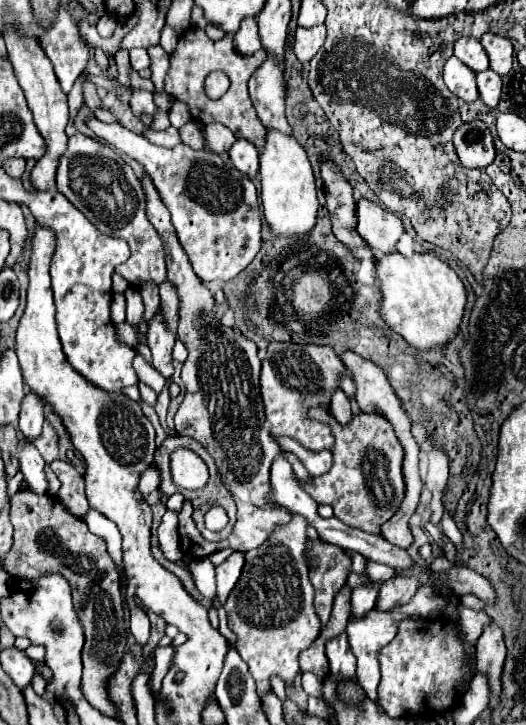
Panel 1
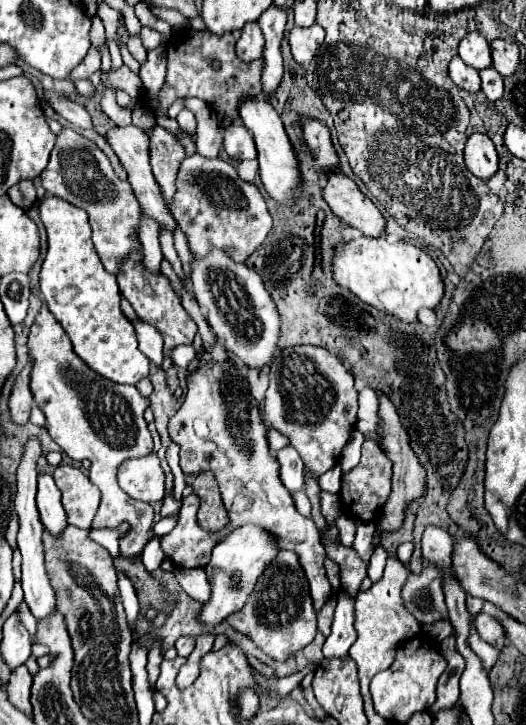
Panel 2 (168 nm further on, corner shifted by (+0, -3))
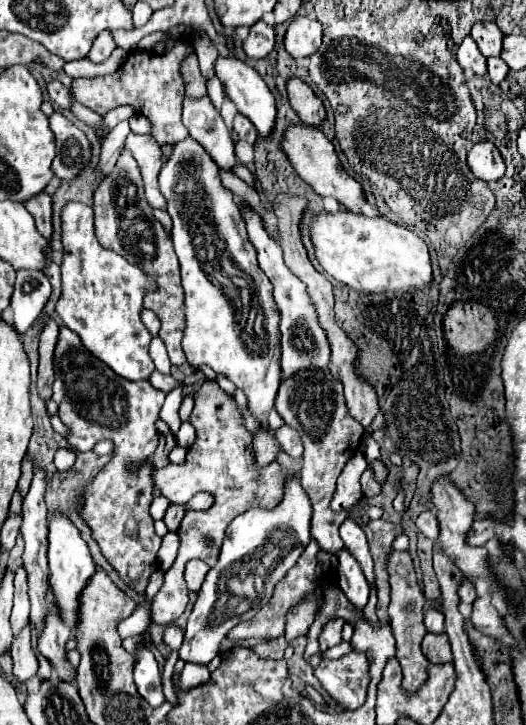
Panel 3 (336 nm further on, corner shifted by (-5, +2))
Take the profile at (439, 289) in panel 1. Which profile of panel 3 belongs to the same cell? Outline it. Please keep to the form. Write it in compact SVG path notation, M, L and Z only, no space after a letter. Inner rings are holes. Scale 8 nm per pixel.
M339 210L335 214L331 212L319 212L313 216L309 224L309 234L311 242L315 246L315 256L323 270L331 274L335 280L347 284L353 290L359 292L405 292L405 290L415 290L419 286L425 286L433 280L431 276L431 258L427 244L415 236L411 230L393 224L385 216L365 216L359 212L349 212L349 210Z

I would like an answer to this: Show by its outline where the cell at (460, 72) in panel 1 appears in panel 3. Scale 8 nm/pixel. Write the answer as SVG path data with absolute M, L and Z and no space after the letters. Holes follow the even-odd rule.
M467 36L467 38L463 40L463 44L459 46L457 60L459 60L461 68L463 68L467 74L487 74L487 60L485 60L485 56L479 52L479 48L477 48L477 44L473 42L471 36Z

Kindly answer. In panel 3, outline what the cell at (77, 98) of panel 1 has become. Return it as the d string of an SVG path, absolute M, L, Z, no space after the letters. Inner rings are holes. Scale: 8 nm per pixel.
M103 30L103 32L95 38L95 42L93 42L91 50L89 50L89 60L93 60L93 62L107 60L113 50L115 50L115 42L113 42L113 38L111 38L111 32L109 32L109 30Z

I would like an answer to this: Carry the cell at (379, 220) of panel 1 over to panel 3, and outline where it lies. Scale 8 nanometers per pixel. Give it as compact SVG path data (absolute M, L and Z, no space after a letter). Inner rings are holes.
M291 124L291 126L287 126L287 130L283 134L283 140L281 140L281 150L285 150L285 156L289 158L293 170L317 194L321 194L321 196L323 194L333 196L347 210L353 210L353 206L365 204L365 196L363 196L361 184L343 170L341 162L337 160L337 154L335 154L333 144L325 138L325 134L321 132L321 128L313 128L313 126L305 126L305 124Z

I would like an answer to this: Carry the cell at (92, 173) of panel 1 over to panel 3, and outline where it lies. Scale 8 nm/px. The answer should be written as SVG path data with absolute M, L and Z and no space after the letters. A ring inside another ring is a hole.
M53 112L49 116L49 126L57 140L57 156L53 160L53 172L61 180L73 180L83 162L91 160L91 144L85 134L73 126L61 112Z

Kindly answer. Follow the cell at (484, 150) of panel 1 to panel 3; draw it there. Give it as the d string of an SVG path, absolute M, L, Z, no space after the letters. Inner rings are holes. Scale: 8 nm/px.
M491 142L473 144L473 148L467 154L467 166L473 172L473 176L483 182L499 180L505 174L505 162Z

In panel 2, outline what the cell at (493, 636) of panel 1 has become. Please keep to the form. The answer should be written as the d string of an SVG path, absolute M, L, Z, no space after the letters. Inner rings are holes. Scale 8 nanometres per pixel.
M480 613L474 617L474 623L476 623L476 629L478 629L478 635L480 639L484 639L486 643L494 645L496 649L502 649L504 643L506 643L506 637L504 637L504 627L500 623L496 623L496 619L488 613Z

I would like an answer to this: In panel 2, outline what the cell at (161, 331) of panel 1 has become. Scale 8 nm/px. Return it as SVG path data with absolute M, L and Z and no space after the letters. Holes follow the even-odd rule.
M130 255L122 263L122 269L120 269L120 275L118 275L118 287L120 287L120 293L132 303L134 311L138 313L138 317L148 321L152 327L156 327L160 331L160 335L164 337L164 361L162 361L162 369L172 367L170 349L180 345L180 343L192 343L194 333L196 333L196 323L184 311L180 299L176 297L176 293L172 291L172 287L168 283L168 279L164 275L150 275L146 271L142 259L136 259L136 255Z

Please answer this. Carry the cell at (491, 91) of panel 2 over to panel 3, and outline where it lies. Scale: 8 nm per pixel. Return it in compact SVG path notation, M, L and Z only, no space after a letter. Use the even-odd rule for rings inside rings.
M487 58L487 74L495 84L501 84L505 74L509 72L507 64L501 58Z

